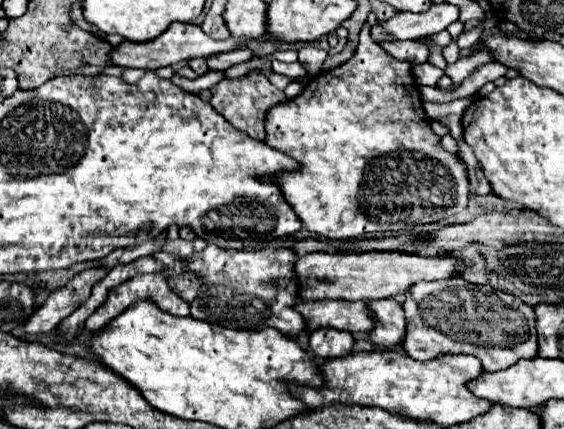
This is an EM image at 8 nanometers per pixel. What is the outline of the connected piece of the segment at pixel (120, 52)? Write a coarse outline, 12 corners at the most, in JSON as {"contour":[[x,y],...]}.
{"contour":[[171,25],[157,41],[123,41],[111,65],[155,71],[243,45],[213,41],[199,25]]}

